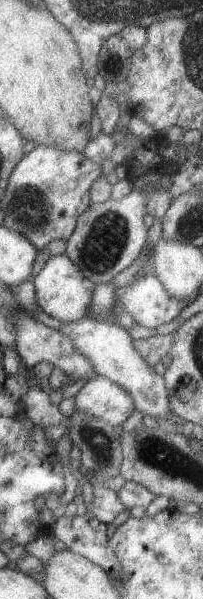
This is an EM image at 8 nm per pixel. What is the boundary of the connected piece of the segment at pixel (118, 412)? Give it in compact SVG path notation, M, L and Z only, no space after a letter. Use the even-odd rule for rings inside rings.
M96 375L96 378L87 380L74 396L74 409L118 426L132 414L134 405L124 388Z

